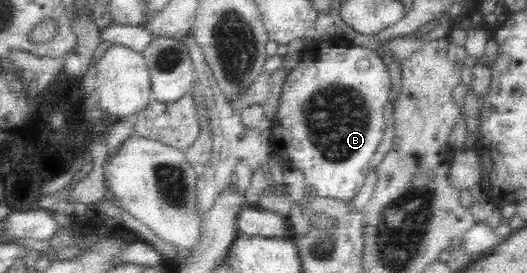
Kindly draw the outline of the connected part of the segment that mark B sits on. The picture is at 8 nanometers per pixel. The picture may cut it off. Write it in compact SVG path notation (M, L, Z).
M332 37L329 40L321 41L315 39L307 46L300 62L288 73L279 98L278 111L275 117L275 150L281 152L284 161L290 168L298 168L305 175L308 184L315 186L319 197L330 197L350 200L361 190L367 176L369 162L382 140L385 131L385 120L383 119L383 106L389 98L391 88L391 76L382 55L370 47L355 45L342 37Z

